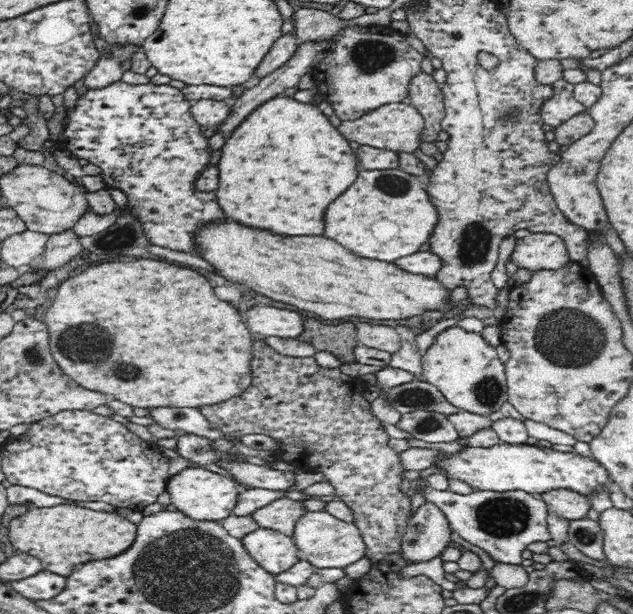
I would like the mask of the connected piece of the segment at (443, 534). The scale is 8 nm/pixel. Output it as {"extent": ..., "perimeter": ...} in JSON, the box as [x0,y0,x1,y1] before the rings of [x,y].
{"extent":[400,503,450,564],"perimeter":[[[424,503],[411,515],[402,536],[400,536],[400,555],[406,564],[428,562],[440,557],[450,542],[450,525],[439,506]]]}

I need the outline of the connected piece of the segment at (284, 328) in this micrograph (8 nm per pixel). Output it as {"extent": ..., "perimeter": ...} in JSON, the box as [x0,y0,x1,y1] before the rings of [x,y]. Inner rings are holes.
{"extent":[242,305,306,339],"perimeter":[[[255,305],[242,316],[250,333],[262,334],[267,338],[298,339],[306,330],[306,320],[295,309],[290,311]]]}

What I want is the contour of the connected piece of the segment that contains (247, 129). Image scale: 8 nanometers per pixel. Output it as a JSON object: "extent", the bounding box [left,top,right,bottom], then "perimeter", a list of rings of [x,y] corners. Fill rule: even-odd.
{"extent":[215,95,358,236],"perimeter":[[[278,95],[262,103],[228,135],[221,150],[217,167],[219,183],[215,191],[219,208],[244,226],[270,230],[272,234],[322,236],[326,206],[346,192],[358,174],[356,151],[350,148],[338,129],[330,124],[318,107],[312,103],[298,104],[294,97],[281,98]]]}

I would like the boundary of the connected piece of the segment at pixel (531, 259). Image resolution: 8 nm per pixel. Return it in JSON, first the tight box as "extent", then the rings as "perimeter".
{"extent":[510,233,571,270],"perimeter":[[[531,233],[517,241],[510,258],[519,268],[558,270],[571,262],[565,242],[556,234]]]}

